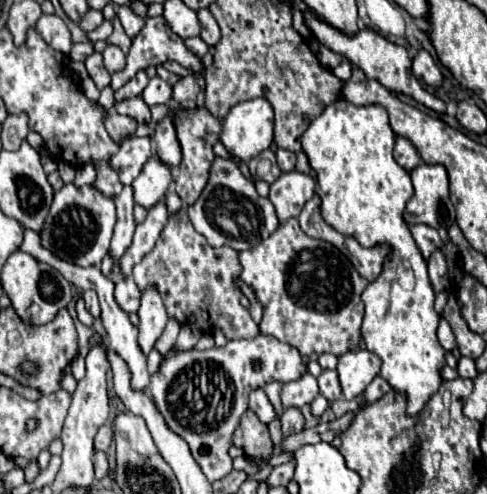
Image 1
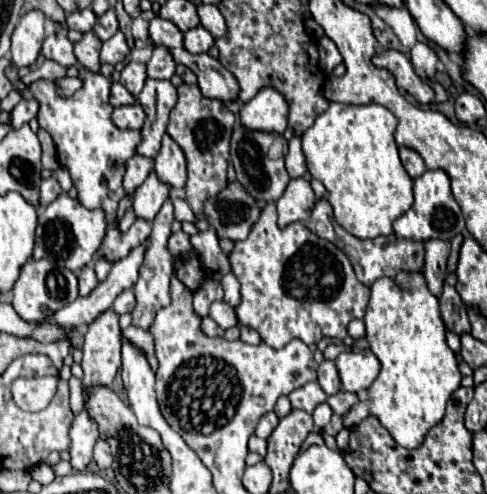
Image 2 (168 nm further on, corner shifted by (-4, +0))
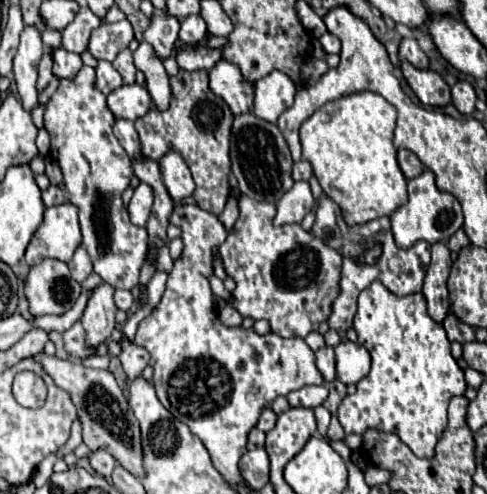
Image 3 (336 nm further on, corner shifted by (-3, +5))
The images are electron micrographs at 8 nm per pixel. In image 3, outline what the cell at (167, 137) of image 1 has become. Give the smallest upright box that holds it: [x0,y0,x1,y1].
[160,151,194,203]

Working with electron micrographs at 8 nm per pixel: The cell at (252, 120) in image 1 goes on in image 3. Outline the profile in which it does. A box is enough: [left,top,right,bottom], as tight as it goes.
[252,71,296,123]

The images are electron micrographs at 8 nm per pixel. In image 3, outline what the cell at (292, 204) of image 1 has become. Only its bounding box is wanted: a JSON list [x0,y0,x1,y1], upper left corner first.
[274,181,314,225]

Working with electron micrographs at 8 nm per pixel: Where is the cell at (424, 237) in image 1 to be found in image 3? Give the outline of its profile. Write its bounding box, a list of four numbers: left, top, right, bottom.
[422,243,452,323]

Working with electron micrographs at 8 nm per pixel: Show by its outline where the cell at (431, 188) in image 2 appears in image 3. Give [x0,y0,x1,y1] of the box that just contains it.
[390,169,464,249]

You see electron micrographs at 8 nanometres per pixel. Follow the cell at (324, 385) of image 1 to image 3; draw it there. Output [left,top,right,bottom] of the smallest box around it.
[316,347,336,383]

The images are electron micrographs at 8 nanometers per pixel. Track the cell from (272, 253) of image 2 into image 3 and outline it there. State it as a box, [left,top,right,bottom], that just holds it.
[220,195,342,337]

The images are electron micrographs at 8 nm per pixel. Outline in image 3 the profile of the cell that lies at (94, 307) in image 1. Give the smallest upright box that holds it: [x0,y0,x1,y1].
[68,245,92,283]

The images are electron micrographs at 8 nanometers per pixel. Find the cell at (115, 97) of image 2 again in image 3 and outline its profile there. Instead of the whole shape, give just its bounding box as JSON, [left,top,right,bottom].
[94,61,122,91]

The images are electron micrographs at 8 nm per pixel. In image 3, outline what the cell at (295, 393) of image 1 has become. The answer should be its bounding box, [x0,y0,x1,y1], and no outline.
[286,385,328,409]

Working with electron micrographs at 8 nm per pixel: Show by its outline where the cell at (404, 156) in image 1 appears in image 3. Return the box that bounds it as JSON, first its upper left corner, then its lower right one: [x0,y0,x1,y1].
[398,149,424,179]

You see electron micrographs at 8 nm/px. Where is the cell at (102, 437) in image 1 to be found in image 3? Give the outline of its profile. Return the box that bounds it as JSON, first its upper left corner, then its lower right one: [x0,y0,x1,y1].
[90,449,116,477]

